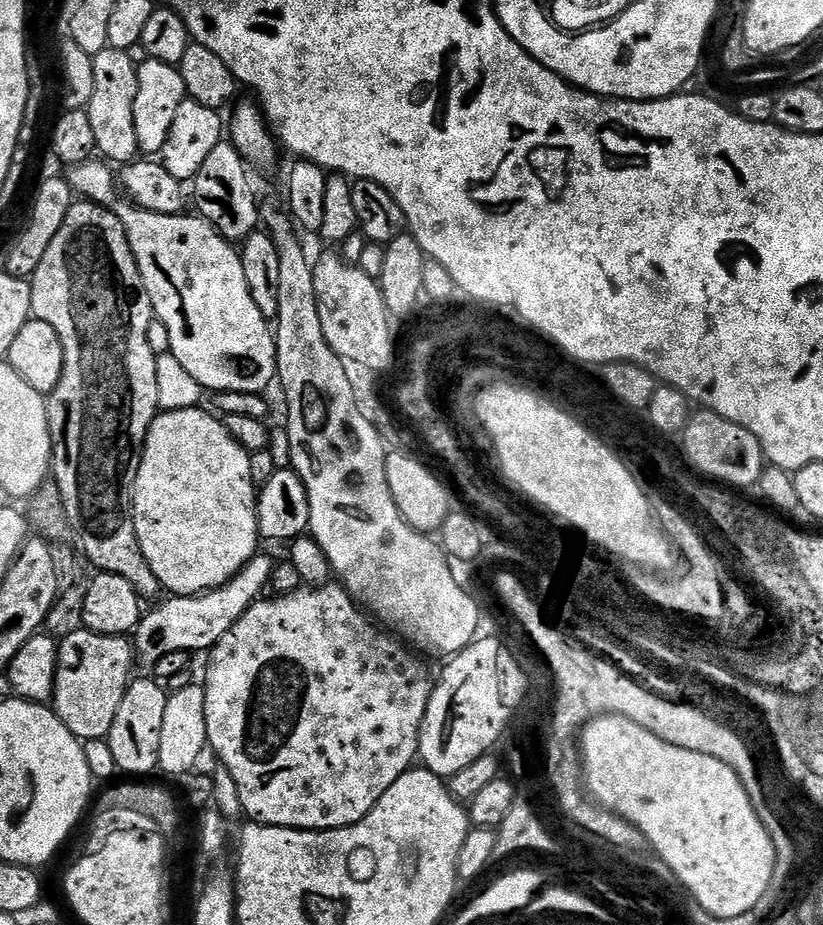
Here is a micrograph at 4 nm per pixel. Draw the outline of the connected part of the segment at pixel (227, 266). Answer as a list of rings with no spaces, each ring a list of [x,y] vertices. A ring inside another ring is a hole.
[[[91,158],[73,167],[67,173],[66,179],[71,184],[73,193],[77,197],[90,200],[94,204],[100,204],[103,208],[112,209],[112,213],[122,222],[122,226],[126,230],[126,238],[130,242],[130,250],[134,254],[134,258],[138,262],[138,270],[142,274],[142,282],[146,286],[146,294],[150,294],[150,302],[155,319],[162,322],[162,326],[166,326],[166,334],[170,334],[170,346],[168,350],[174,354],[174,358],[178,358],[178,362],[182,362],[182,366],[186,366],[186,370],[193,378],[199,382],[201,389],[208,390],[212,388],[213,393],[218,392],[258,392],[263,393],[264,388],[268,388],[277,379],[276,371],[276,338],[274,335],[273,325],[262,314],[262,310],[258,310],[254,298],[250,298],[250,286],[246,286],[246,270],[242,270],[242,262],[240,261],[240,253],[229,241],[220,236],[214,225],[204,219],[199,214],[181,214],[171,216],[170,214],[158,214],[151,212],[145,208],[141,208],[132,203],[131,200],[122,195],[121,185],[118,183],[117,173],[109,167],[107,163],[101,162],[99,159]]]

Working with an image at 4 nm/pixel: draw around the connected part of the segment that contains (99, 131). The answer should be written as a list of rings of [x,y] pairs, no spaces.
[[[106,47],[97,56],[92,57],[92,65],[94,94],[86,111],[89,114],[91,129],[94,130],[96,152],[105,161],[117,164],[116,166],[133,163],[140,152],[138,134],[134,134],[134,98],[138,95],[137,64],[130,62],[128,51]]]

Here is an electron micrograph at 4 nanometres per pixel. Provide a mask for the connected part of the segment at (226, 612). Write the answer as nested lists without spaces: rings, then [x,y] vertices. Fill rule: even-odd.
[[[257,554],[229,584],[215,588],[212,592],[205,592],[202,596],[172,596],[165,604],[157,603],[155,605],[157,608],[153,612],[145,611],[134,633],[137,661],[141,665],[144,663],[148,670],[152,670],[158,661],[166,658],[166,654],[175,652],[199,654],[200,651],[203,653],[212,649],[220,641],[222,634],[226,634],[226,630],[230,630],[234,622],[238,622],[238,618],[246,614],[250,605],[265,595],[273,567],[274,560],[263,554]]]

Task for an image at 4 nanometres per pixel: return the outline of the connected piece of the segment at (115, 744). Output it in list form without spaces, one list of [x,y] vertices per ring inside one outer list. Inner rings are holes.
[[[133,679],[122,698],[122,706],[118,706],[118,715],[114,718],[114,726],[110,726],[108,745],[114,754],[114,762],[121,773],[129,772],[129,777],[144,778],[147,772],[156,772],[160,766],[158,750],[162,742],[162,717],[166,715],[166,702],[169,693],[163,683],[155,679]]]

